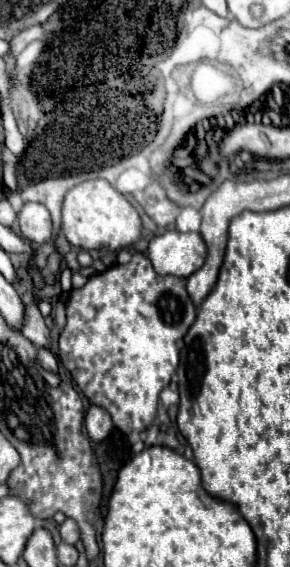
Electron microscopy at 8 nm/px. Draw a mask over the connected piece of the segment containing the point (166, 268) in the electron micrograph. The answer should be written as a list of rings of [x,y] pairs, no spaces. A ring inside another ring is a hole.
[[[168,230],[154,236],[148,244],[148,258],[160,274],[172,274],[188,278],[200,270],[206,260],[206,244],[198,232]]]

